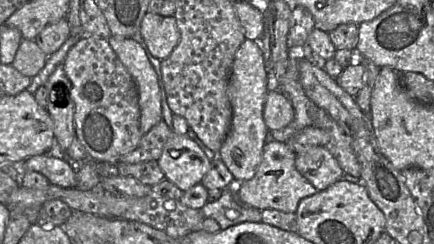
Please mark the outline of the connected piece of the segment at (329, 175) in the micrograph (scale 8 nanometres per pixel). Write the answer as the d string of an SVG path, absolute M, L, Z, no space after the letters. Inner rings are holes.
M313 147L297 154L295 167L318 191L341 180L344 174L337 160L325 147Z

